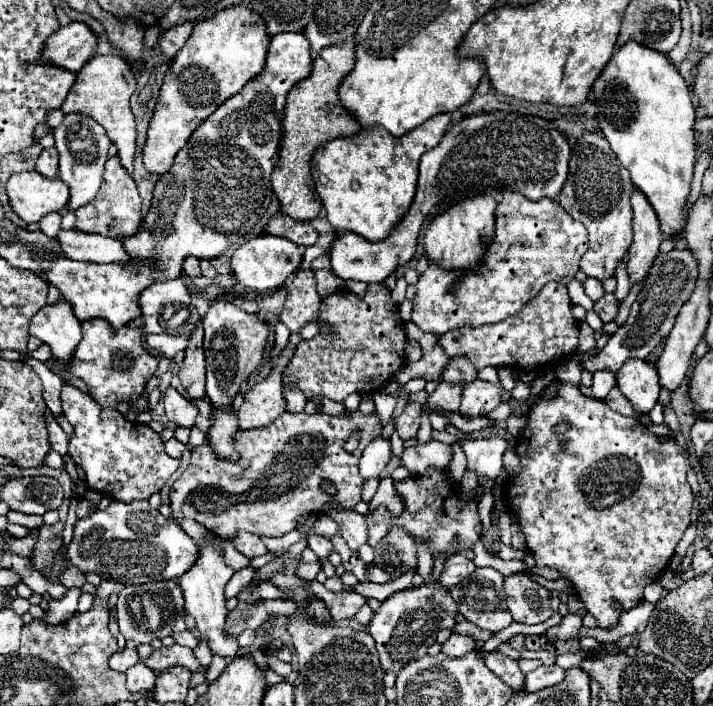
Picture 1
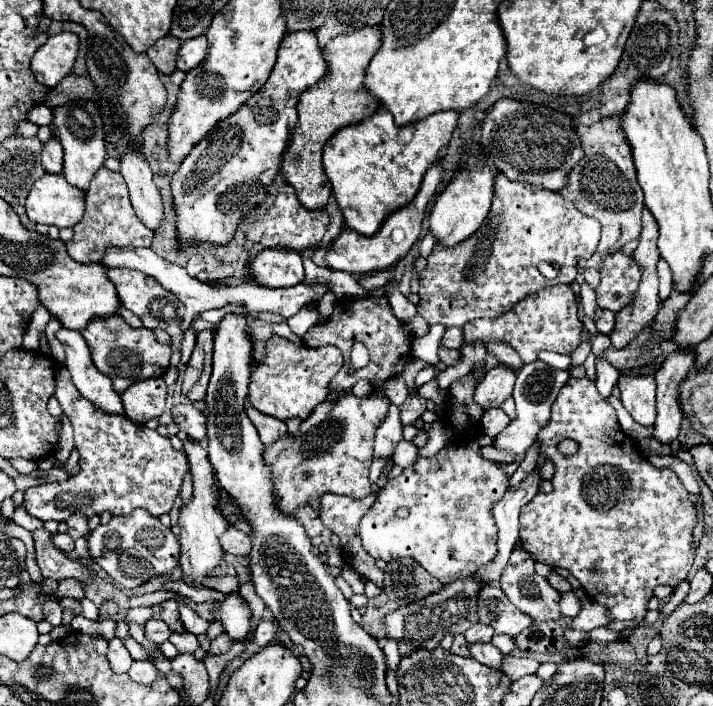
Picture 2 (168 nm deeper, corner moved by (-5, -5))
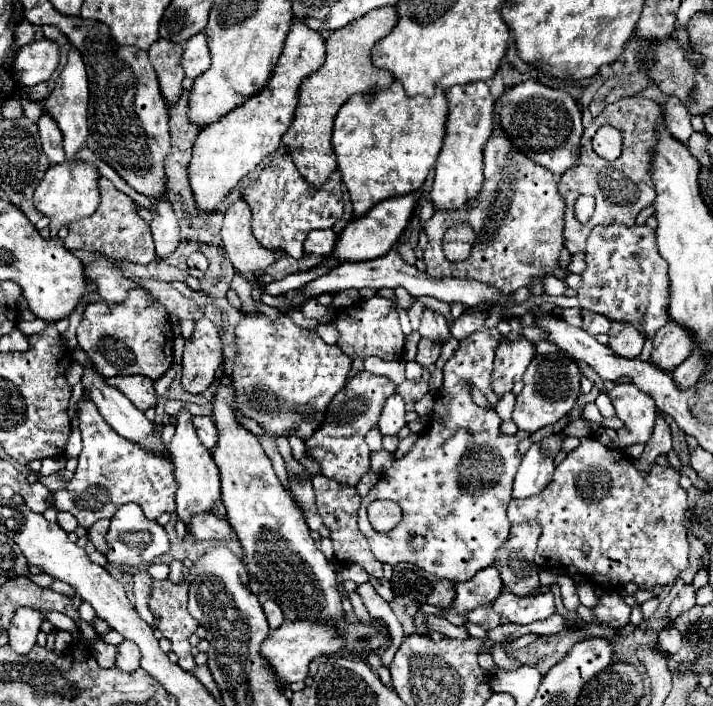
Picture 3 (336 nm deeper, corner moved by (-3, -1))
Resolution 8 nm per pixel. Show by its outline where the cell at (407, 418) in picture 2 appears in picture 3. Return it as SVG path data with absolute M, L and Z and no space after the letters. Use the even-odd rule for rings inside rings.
M403 381L397 387L397 393L405 399L405 401L419 401L425 393L429 391L429 385L425 381Z

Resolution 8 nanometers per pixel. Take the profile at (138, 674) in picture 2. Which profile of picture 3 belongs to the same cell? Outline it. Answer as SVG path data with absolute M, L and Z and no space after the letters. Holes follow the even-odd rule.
M127 639L123 643L119 643L115 665L119 669L123 669L125 673L133 673L139 667L139 647Z

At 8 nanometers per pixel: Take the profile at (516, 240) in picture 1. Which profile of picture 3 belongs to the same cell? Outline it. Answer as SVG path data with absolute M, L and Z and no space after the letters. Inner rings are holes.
M495 125L485 149L485 181L473 203L467 209L455 209L455 213L443 213L435 209L433 217L425 223L429 243L425 247L427 273L433 277L459 277L491 283L503 293L515 293L519 287L527 287L535 277L553 273L563 247L563 197L557 193L557 179L549 169L535 165L529 157L523 157L519 149L503 133L501 125ZM455 223L471 223L477 239L473 253L467 261L449 263L443 257L441 239L445 231Z

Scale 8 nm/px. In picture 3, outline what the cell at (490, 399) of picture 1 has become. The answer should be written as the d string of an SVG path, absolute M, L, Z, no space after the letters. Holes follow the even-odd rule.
M527 337L505 339L495 355L493 369L493 391L497 395L505 395L513 389L517 381L521 381L527 365L535 357L535 345L527 341Z

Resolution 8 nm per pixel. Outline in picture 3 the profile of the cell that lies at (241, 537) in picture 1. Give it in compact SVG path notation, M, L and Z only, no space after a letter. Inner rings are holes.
M205 513L195 517L191 525L187 527L191 535L195 535L201 541L223 541L233 535L233 529L227 519L219 519L215 513Z

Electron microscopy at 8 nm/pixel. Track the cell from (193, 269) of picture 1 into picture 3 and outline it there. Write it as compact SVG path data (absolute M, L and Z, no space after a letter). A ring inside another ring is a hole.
M201 251L193 252L189 255L189 259L187 259L187 266L199 269L199 271L205 271L207 269L207 257Z

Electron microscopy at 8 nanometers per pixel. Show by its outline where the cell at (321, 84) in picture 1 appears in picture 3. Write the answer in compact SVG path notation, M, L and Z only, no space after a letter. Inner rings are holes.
M387 5L387 7L379 7L379 9L365 13L363 17L351 21L343 29L331 31L331 35L325 41L327 45L325 63L313 75L305 77L305 81L301 83L295 117L291 121L291 127L283 135L283 145L291 153L293 163L297 165L299 173L311 185L321 185L337 169L335 153L331 151L331 129L333 129L333 121L341 105L353 93L387 89L395 81L395 77L389 71L375 67L371 61L373 45L395 27L395 21L397 21L395 7Z

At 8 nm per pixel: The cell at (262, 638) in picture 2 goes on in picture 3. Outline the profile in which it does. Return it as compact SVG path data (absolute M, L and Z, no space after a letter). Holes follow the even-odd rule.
M265 597L263 599L263 609L265 609L265 615L269 619L269 627L271 629L277 629L283 623L283 613L281 613L279 605L271 597Z

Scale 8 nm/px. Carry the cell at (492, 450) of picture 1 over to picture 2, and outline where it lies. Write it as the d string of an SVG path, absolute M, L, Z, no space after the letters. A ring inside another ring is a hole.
M533 361L521 367L521 371L517 373L517 383L513 389L513 399L517 405L517 419L511 421L495 439L493 439L493 447L497 451L507 451L511 455L525 455L527 449L535 443L537 433L541 429L541 425L545 425L549 421L551 415L551 405L559 393L559 389L567 383L569 379L569 371L557 371L551 369L547 363L543 361Z

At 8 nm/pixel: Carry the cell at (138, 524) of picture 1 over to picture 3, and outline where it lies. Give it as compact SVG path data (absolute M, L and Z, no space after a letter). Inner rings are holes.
M127 503L127 505L121 505L119 511L111 519L111 529L107 533L107 545L109 545L109 555L107 555L109 563L139 569L141 565L151 565L155 557L167 553L169 537L157 521L151 521L143 515L139 505Z

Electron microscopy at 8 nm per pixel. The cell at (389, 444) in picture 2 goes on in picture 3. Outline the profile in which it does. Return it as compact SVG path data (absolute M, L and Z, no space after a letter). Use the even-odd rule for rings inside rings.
M397 393L391 395L383 407L379 429L381 435L397 435L399 429L405 425L405 401Z

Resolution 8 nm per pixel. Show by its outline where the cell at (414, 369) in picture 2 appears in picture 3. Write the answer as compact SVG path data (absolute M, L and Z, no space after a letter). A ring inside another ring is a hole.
M421 339L419 341L419 349L417 349L417 363L419 365L431 365L435 361L435 357L441 355L441 345L435 341L427 341L427 339Z

